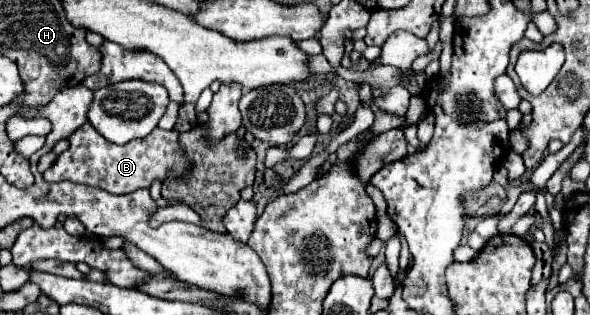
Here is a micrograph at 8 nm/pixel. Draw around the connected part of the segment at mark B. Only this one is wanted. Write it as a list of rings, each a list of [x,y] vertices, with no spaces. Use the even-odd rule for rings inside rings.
[[[83,124],[69,136],[69,150],[59,156],[59,160],[45,172],[45,180],[59,182],[71,180],[87,186],[97,186],[113,194],[129,194],[137,188],[149,188],[155,178],[165,178],[171,174],[183,176],[189,170],[189,158],[179,150],[175,130],[155,128],[149,138],[133,140],[125,146],[107,142],[91,124]]]

